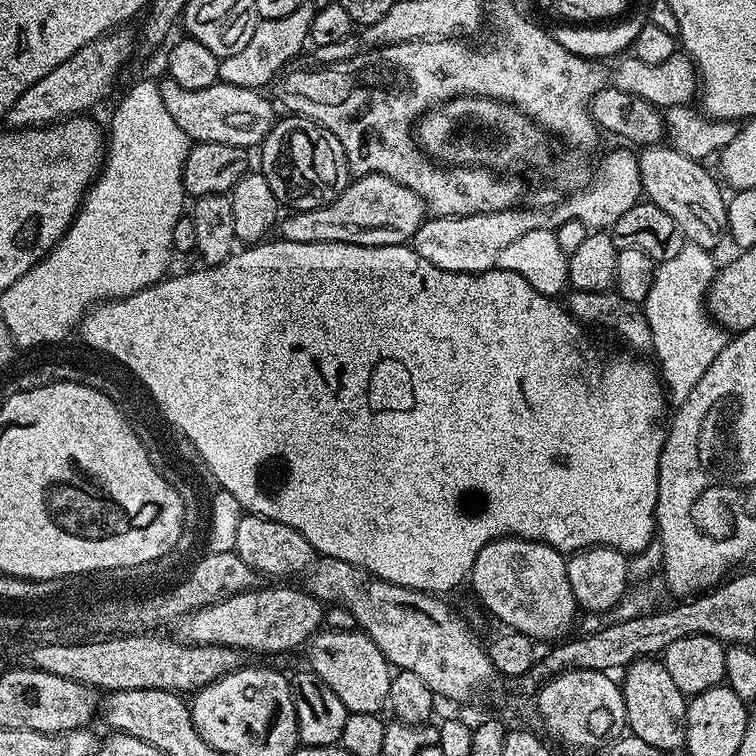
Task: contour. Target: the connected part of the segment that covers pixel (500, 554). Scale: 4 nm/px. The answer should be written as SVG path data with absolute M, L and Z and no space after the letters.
M503 536L478 550L470 585L484 603L485 610L493 612L505 624L505 629L526 634L533 642L556 642L568 634L572 619L578 613L574 590L570 590L566 578L567 565L565 553L548 544Z

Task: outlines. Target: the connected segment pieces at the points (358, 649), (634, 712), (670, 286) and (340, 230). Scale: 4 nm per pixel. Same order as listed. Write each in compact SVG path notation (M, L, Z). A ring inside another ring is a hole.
M321 630L308 641L306 645L308 651L308 660L311 671L318 674L318 678L322 678L322 682L326 682L326 686L330 686L330 690L334 690L334 694L338 694L338 698L342 698L342 702L348 707L349 712L375 712L381 711L388 702L390 694L390 682L392 681L394 672L390 667L388 659L382 654L382 650L378 650L378 646L368 637L368 633L363 630L354 632L329 632Z
M656 658L634 660L623 669L622 675L622 691L626 706L624 723L627 731L665 754L672 754L675 748L683 749L688 700L684 692L678 690L678 686L674 686L670 674L666 674L664 663Z
M685 243L674 258L659 261L654 286L650 286L650 294L642 305L650 322L651 351L656 352L659 375L667 395L671 399L673 396L676 402L685 400L690 390L698 386L706 370L710 370L714 358L722 354L730 339L729 333L708 314L708 287L718 271L718 264L712 261L712 255L709 249Z
M382 174L357 176L329 204L285 215L278 224L279 239L311 244L360 244L363 248L408 244L426 219L422 198L402 182Z

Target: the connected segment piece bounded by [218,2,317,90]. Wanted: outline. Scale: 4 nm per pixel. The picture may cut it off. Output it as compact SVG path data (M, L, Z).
M305 2L298 6L298 10L294 10L294 14L286 14L286 18L260 20L243 50L238 50L238 54L220 57L219 83L257 90L263 89L263 84L271 85L293 63L291 60L303 50L304 44L309 43L310 22L314 22L316 10L315 3Z

